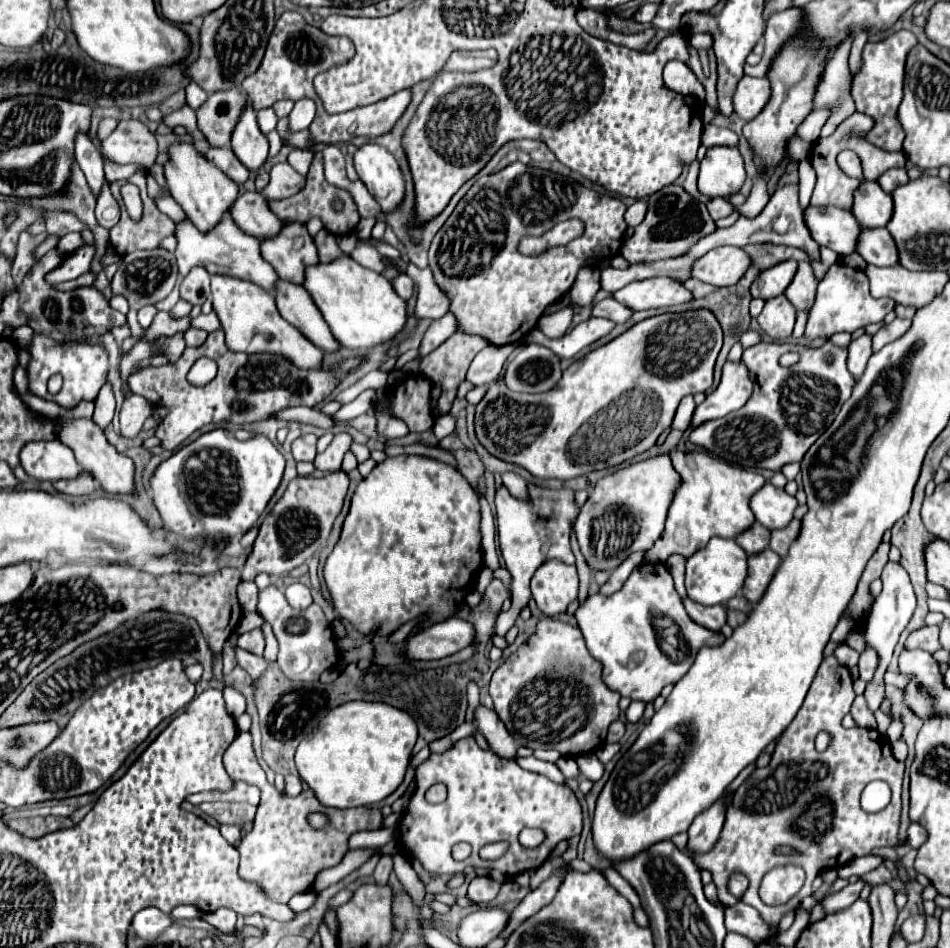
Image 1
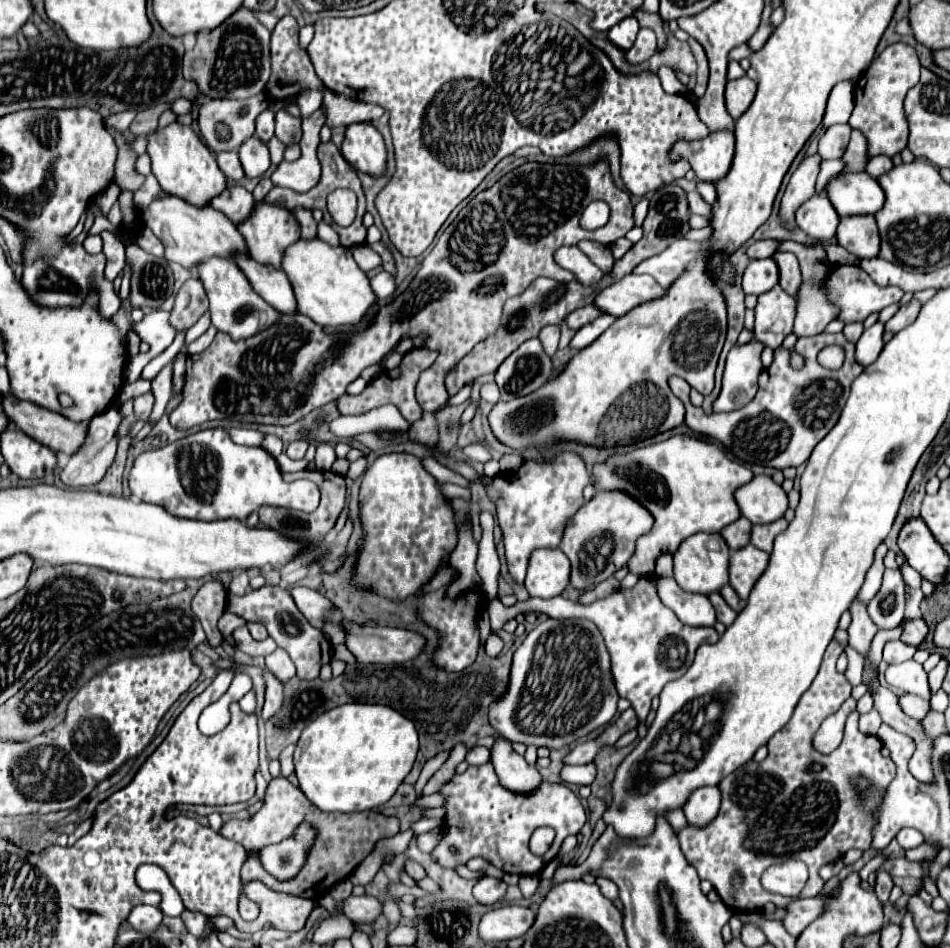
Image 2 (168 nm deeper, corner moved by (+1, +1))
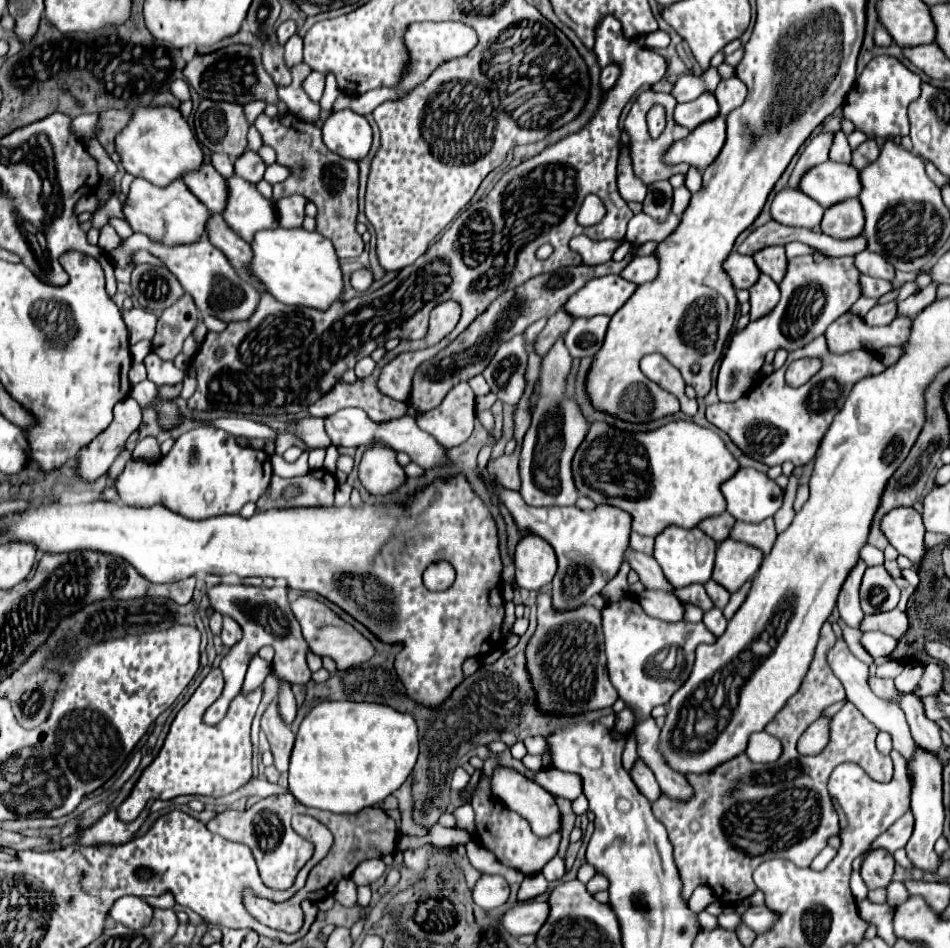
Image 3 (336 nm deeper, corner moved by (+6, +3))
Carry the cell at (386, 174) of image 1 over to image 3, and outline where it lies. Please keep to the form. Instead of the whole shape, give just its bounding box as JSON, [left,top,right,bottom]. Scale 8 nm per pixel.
[323,109,371,161]

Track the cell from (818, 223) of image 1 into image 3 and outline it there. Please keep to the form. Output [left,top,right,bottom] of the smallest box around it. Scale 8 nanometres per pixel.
[771,187,823,229]

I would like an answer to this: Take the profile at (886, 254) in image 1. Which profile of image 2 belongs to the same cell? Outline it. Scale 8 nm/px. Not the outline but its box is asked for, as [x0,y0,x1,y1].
[838,215,880,259]

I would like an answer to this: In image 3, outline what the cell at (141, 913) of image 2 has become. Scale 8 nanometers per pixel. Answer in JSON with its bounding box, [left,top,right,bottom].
[109,895,153,929]

